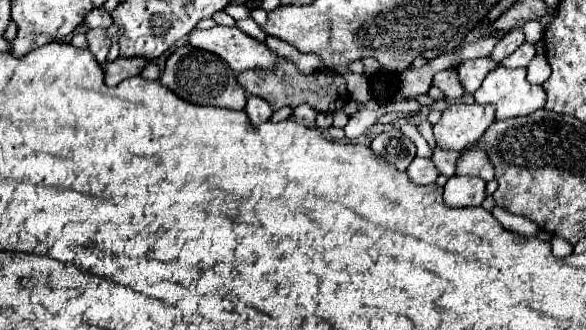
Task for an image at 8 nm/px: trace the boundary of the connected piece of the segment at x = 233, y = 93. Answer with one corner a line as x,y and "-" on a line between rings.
181,45
169,55
165,71
161,75
161,83
169,87
173,93
177,93
181,99
195,105
213,105
239,111
247,103
247,93
237,83
237,75
233,73
233,69
221,57
203,49
195,49
191,45

